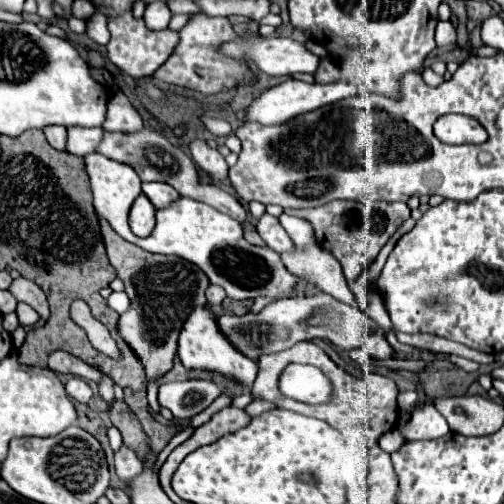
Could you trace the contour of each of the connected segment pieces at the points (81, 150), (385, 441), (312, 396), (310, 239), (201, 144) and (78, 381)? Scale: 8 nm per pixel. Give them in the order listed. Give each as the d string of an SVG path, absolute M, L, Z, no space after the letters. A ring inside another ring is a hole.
M68 128L68 152L76 156L86 156L96 152L98 144L102 142L104 130L102 128Z
M394 428L394 430L390 430L388 434L384 434L382 438L380 438L380 448L382 450L386 450L386 452L396 452L396 450L400 450L402 446L406 444L406 440L402 438L402 434Z
M288 364L278 386L284 396L306 404L324 404L334 396L334 386L322 390L322 370L308 364Z
M282 214L282 216L280 216L280 222L282 222L282 226L288 230L288 236L292 238L292 242L294 242L298 248L306 248L306 246L314 244L314 230L312 230L312 224L310 224L308 220Z
M192 140L190 142L190 154L194 158L194 162L208 172L212 178L222 180L228 176L228 164L224 160L222 154L218 154L218 150L212 150L206 140Z
M76 376L66 382L66 392L68 392L70 398L74 398L74 400L78 400L82 404L86 404L92 398L90 384L84 378L76 378Z

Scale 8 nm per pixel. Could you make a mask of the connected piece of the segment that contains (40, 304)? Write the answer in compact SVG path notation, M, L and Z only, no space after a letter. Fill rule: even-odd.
M26 278L14 280L12 286L10 286L10 292L12 292L12 296L18 302L30 304L44 320L48 318L48 302L46 302L46 296L44 296L44 292L32 280L26 280Z

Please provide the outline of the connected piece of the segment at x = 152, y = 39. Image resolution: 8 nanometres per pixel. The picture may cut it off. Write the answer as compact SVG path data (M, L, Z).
M126 12L118 18L108 18L108 30L112 34L108 42L108 60L132 78L154 74L156 68L162 66L162 62L166 62L170 50L174 50L174 46L178 44L178 32L172 32L168 28L160 32L148 30L142 20L136 20L132 16L132 12Z

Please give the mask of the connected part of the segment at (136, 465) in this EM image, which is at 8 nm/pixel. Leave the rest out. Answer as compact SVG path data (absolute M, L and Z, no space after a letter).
M122 446L122 448L116 452L114 466L116 466L118 478L120 478L124 484L130 484L130 480L132 480L134 476L140 476L140 474L144 472L144 464L138 460L138 456L134 454L134 450L130 450L128 446Z

